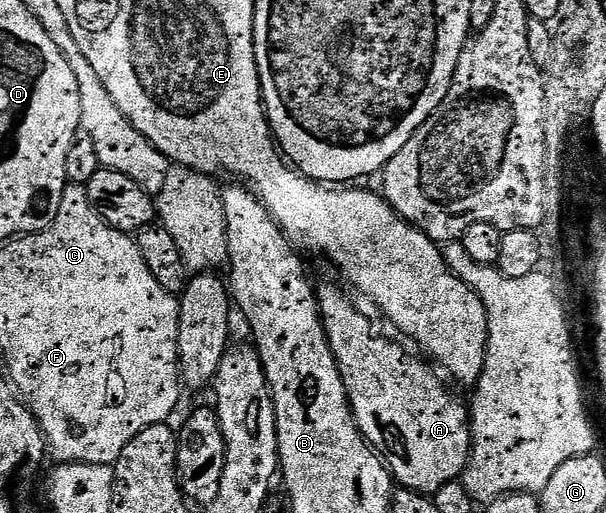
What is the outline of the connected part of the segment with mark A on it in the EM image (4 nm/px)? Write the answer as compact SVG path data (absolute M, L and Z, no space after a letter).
M318 285L315 293L325 335L337 361L349 397L349 406L353 409L353 419L361 429L365 441L380 454L389 473L404 489L433 496L445 486L456 483L469 464L471 449L471 414L466 403L464 406L441 383L442 375L428 361L420 362L419 359L404 354L393 342L373 342L372 324L353 307L352 300L339 287Z

